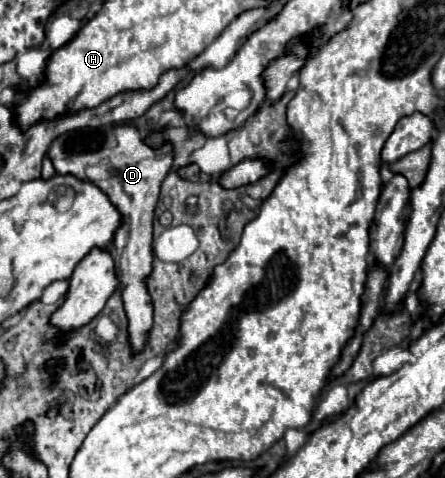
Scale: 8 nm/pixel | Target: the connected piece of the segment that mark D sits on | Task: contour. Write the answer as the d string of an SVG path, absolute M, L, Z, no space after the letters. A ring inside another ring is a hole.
M113 126L113 130L83 128L81 132L65 132L51 142L47 156L59 174L73 174L81 180L87 180L87 166L95 166L101 160L109 160L111 164L109 178L99 182L99 186L111 196L111 202L123 214L123 224L115 234L115 248L111 250L111 256L115 260L115 272L121 284L121 298L129 320L129 344L133 354L137 354L145 348L149 330L153 326L153 304L147 290L147 278L153 266L153 210L159 200L159 186L171 168L173 150L169 144L159 150L151 150L143 144L143 136L135 126Z

